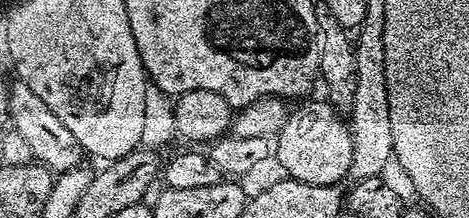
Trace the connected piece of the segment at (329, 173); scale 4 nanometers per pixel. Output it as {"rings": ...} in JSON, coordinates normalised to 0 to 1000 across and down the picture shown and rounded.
{"rings":[[[659,454],[614,537],[597,619],[584,642],[584,734],[606,766],[603,803],[655,844],[716,853],[736,821],[748,743],[751,615],[736,537],[697,454]]]}

